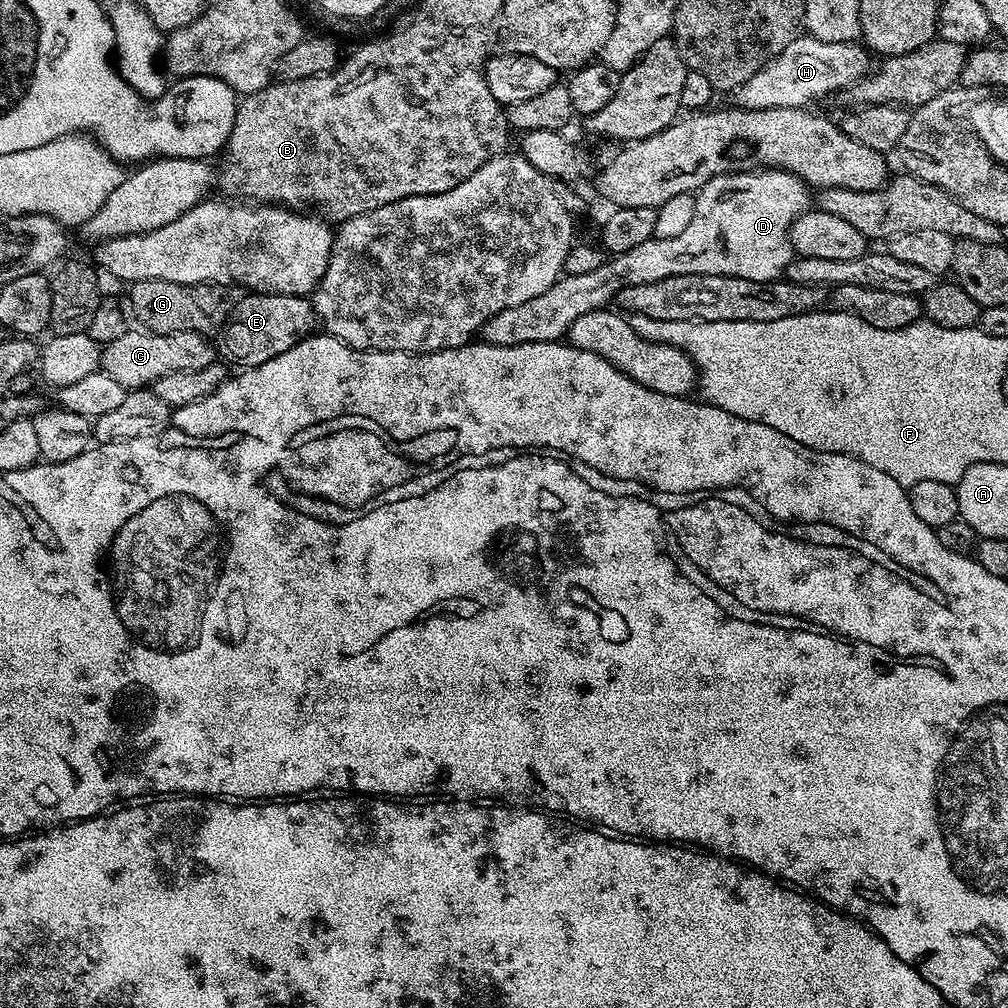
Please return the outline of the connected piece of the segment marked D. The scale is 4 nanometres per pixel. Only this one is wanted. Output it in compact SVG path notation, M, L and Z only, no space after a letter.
M762 168L759 170L745 170L743 172L724 172L721 176L710 178L710 182L706 182L695 193L696 205L694 206L694 219L688 223L686 230L682 230L682 234L677 234L674 238L658 238L653 236L651 240L633 246L631 250L619 253L615 257L616 264L607 262L598 270L593 270L588 274L563 275L559 280L554 282L554 286L550 286L550 290L546 290L546 294L538 294L538 298L530 298L530 302L522 302L522 306L510 306L510 310L502 310L502 314L496 314L494 318L490 318L484 323L482 329L483 343L493 344L494 346L518 346L526 342L550 342L551 340L563 341L567 337L570 326L574 326L574 322L578 322L578 318L582 318L582 314L590 314L599 308L608 308L616 299L616 293L620 291L624 285L638 286L642 282L658 282L662 278L674 278L682 274L718 274L719 276L733 276L734 278L750 278L750 282L770 282L771 280L781 279L787 273L790 262L794 259L792 251L792 224L804 212L810 208L810 188L804 181L800 180L790 172L784 172L781 168Z

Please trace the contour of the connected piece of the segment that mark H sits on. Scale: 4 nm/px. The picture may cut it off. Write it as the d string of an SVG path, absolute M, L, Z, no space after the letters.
M801 34L797 40L790 42L790 46L786 46L786 50L766 62L766 66L762 66L754 78L736 89L735 103L750 110L802 108L811 105L811 100L820 100L843 88L851 89L869 71L867 55L869 53L856 42L822 42L813 36Z

